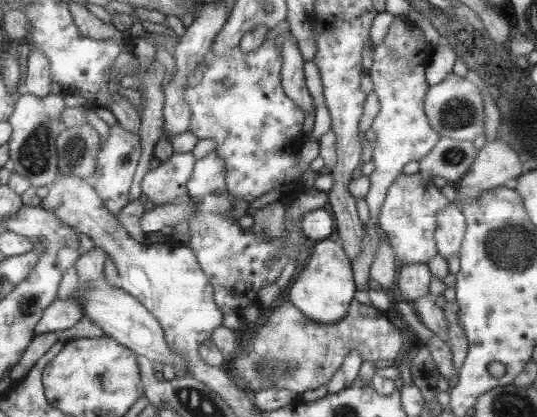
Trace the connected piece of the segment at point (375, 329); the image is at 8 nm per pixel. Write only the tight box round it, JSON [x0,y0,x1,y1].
[233,300,404,396]

